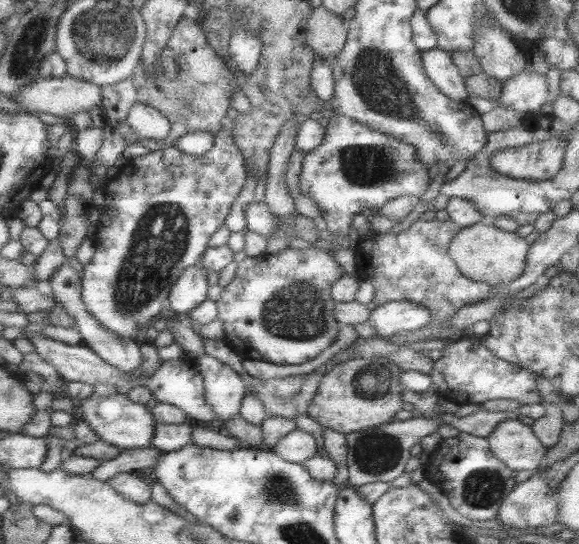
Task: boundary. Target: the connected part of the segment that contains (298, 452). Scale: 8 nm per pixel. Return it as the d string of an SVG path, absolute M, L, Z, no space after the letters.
M295 428L288 432L288 435L282 436L268 450L275 453L281 460L296 464L302 464L320 453L316 449L313 436L299 428Z

